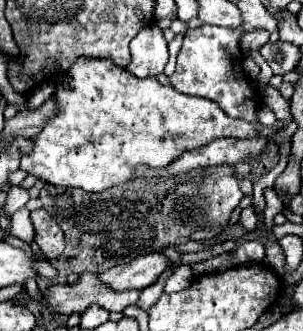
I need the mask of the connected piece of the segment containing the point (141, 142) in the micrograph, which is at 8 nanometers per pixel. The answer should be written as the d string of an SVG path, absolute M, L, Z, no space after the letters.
M79 58L69 70L69 84L61 84L55 90L57 114L47 120L37 138L33 138L31 154L21 157L20 169L27 174L63 188L83 188L85 192L101 192L109 186L131 180L133 168L147 164L151 168L165 168L173 158L185 150L199 148L215 138L253 138L259 132L267 136L275 128L283 128L285 122L277 122L273 128L263 124L249 124L227 116L217 102L197 96L187 96L171 86L161 86L155 78L137 78L121 66L115 66L107 58Z

